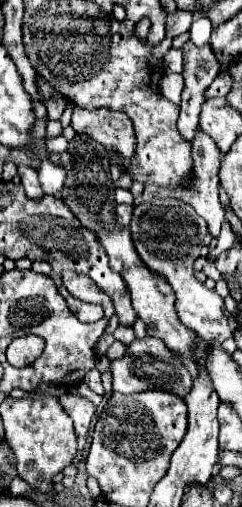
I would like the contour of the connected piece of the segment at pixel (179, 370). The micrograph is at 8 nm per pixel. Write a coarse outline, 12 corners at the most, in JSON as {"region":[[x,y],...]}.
{"region":[[156,337],[112,361],[112,389],[186,397],[192,377]]}

